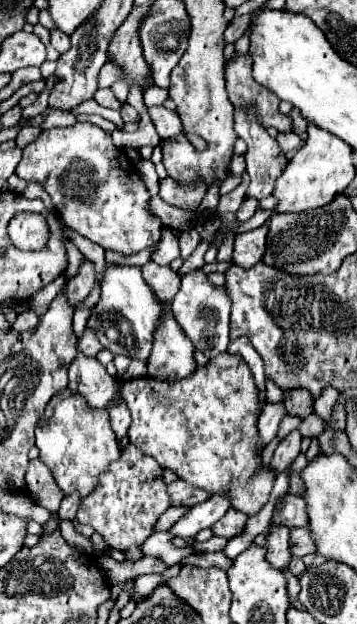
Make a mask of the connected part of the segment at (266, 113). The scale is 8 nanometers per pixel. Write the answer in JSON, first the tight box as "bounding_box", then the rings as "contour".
{"bounding_box":[226,54,292,132],"contour":[[[234,54],[226,60],[226,92],[236,108],[254,108],[264,128],[276,128],[278,132],[292,130],[292,120],[278,110],[278,96],[252,78],[250,54]]]}

